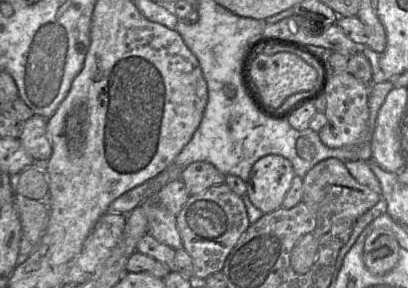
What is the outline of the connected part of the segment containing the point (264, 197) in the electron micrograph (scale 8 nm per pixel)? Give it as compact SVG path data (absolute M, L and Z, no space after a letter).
M276 154L266 155L255 162L247 183L247 195L264 214L282 207L282 202L295 177L292 163Z

